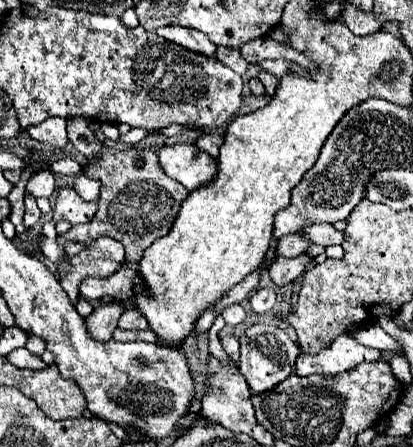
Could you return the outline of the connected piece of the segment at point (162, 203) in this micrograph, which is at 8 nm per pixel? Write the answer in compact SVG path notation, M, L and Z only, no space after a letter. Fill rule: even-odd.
M68 119L68 139L82 155L90 159L90 163L84 167L84 173L90 179L102 181L102 189L100 189L100 207L94 219L86 225L74 225L70 227L68 233L58 235L56 237L58 245L64 245L66 241L88 245L96 241L100 235L112 237L124 245L126 263L130 267L136 267L142 251L170 231L180 211L180 205L188 195L186 187L182 187L164 173L156 151L138 147L116 151L114 147L104 147L100 141L94 139L94 133L90 131L84 119ZM96 151L100 151L102 157L98 161L92 161Z

